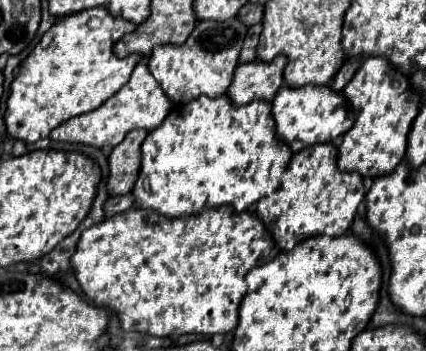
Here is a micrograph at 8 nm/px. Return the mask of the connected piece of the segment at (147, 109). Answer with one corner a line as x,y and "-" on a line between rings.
139,62
135,70
131,72
131,78
125,86
121,86
119,92
115,92
101,108
85,114
85,116
75,116
73,120
67,120
59,128
53,128
49,134
51,140
57,142
69,142
69,144
87,144
95,148
107,148
107,146
117,146
131,130
143,128
147,132
153,132
169,114
171,102
157,84
157,80
151,76
149,68
145,62

